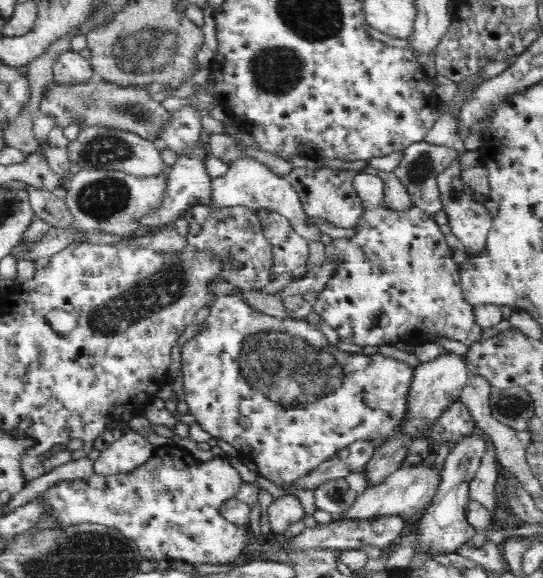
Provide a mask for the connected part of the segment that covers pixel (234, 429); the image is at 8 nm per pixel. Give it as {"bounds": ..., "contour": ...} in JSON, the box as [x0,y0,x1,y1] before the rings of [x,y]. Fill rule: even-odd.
{"bounds":[181,292,414,488],"contour":[[[242,292],[236,294],[222,294],[210,306],[210,311],[205,321],[199,326],[197,334],[186,341],[181,348],[181,372],[183,373],[183,390],[188,413],[202,429],[209,432],[214,439],[221,439],[231,444],[240,452],[240,457],[247,463],[258,466],[259,475],[272,481],[283,488],[295,488],[300,478],[312,474],[320,464],[334,458],[340,450],[347,448],[355,441],[376,441],[376,448],[386,443],[400,426],[404,412],[406,412],[406,396],[412,382],[414,367],[404,361],[399,361],[390,356],[375,353],[372,356],[363,353],[343,352],[336,345],[328,343],[328,338],[320,330],[304,320],[294,318],[280,319],[269,314],[264,314],[252,308],[243,297]]]}

